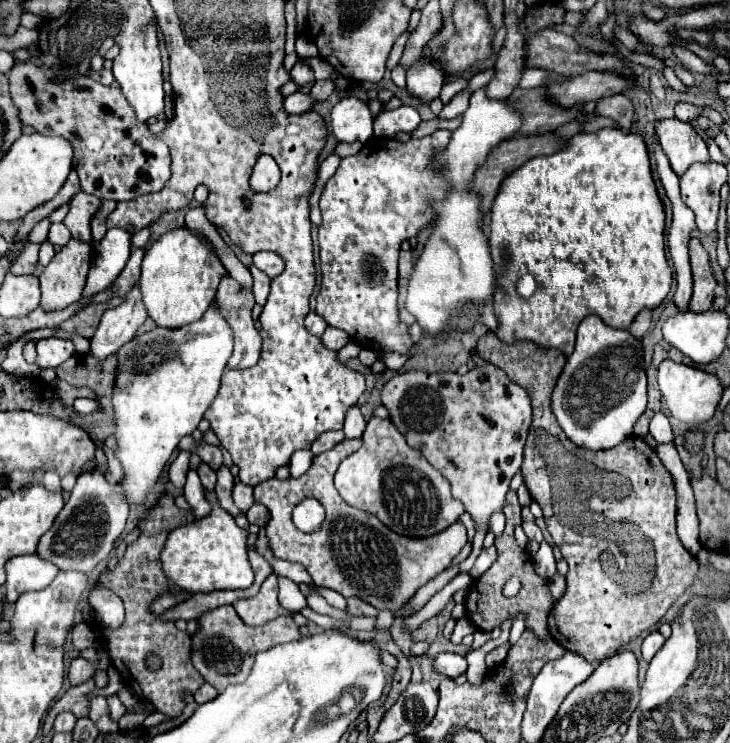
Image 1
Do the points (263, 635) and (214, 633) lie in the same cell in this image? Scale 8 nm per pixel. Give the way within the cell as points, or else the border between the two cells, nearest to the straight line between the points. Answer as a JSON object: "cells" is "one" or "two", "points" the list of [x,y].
{"cells":"one","points":[[238,633]]}

